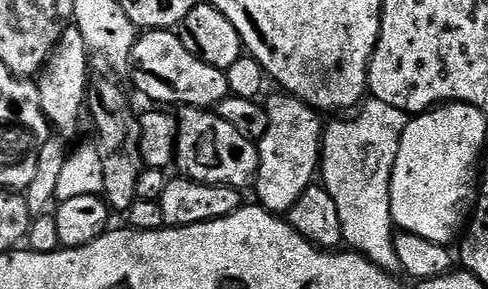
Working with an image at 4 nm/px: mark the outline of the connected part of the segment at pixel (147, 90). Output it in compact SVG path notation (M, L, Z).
M172 29L145 30L132 50L131 67L133 85L146 98L153 99L156 105L176 103L180 107L214 109L230 94L227 74L194 57L194 53L182 45L179 34Z

